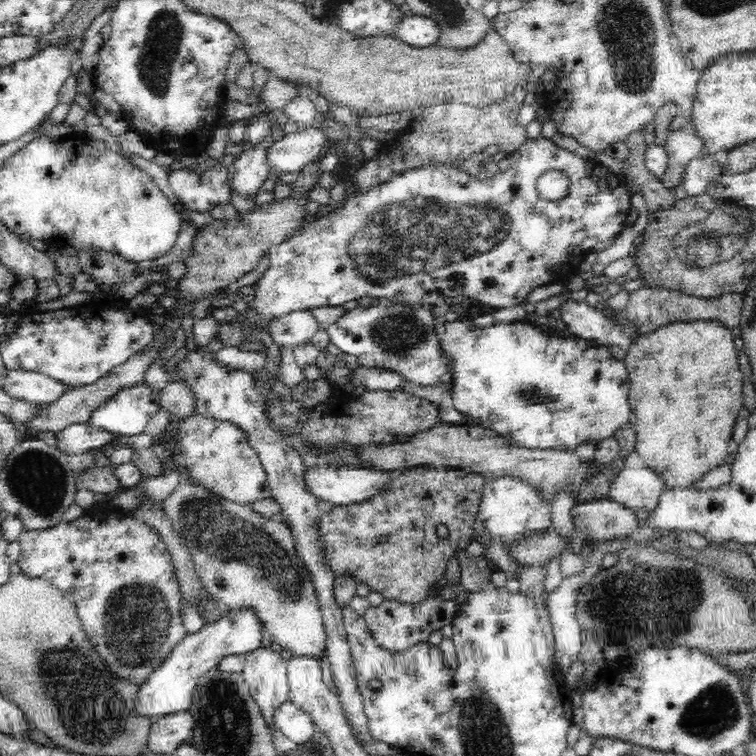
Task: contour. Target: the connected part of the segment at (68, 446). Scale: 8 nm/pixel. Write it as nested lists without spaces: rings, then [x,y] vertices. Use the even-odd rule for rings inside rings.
[[[88,420],[83,423],[73,424],[70,427],[66,427],[64,430],[55,433],[55,435],[57,438],[57,449],[68,456],[75,456],[76,454],[88,452],[89,449],[100,448],[101,446],[110,443],[115,435],[120,434],[113,434],[113,432],[100,430],[99,428],[92,426]]]

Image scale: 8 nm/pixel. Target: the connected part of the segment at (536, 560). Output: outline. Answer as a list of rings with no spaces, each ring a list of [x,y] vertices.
[[[548,527],[539,534],[526,536],[520,544],[514,544],[510,554],[526,567],[544,568],[552,558],[560,558],[564,549],[570,548],[571,537],[563,540],[554,527]]]

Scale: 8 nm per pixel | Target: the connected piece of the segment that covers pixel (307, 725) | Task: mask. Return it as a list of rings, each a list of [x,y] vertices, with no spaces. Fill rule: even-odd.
[[[291,701],[280,705],[272,719],[275,728],[279,728],[285,736],[297,745],[305,744],[317,732],[313,718],[310,718],[306,711],[298,708]]]

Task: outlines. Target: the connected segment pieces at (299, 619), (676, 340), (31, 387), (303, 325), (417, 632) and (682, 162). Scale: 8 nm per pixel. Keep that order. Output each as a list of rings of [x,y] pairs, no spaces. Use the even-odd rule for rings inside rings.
[[[185,481],[180,482],[162,501],[161,512],[172,530],[184,539],[184,546],[188,547],[190,558],[194,560],[198,579],[210,597],[222,600],[232,610],[252,611],[262,625],[262,631],[268,633],[273,645],[286,655],[326,657],[327,633],[315,580],[308,573],[307,566],[303,565],[295,539],[284,522],[268,519],[254,512],[248,504],[236,504]]]
[[[716,320],[675,322],[645,333],[628,346],[623,359],[629,376],[631,426],[636,431],[633,450],[660,478],[664,490],[692,487],[704,475],[726,462],[738,412],[744,406],[738,350],[730,329]]]
[[[6,369],[1,378],[1,388],[6,394],[34,404],[52,404],[66,392],[66,385],[41,372],[23,369]]]
[[[310,309],[288,312],[284,316],[272,317],[268,320],[270,334],[276,348],[298,347],[299,344],[310,341],[312,336],[322,326]]]
[[[431,597],[428,601],[418,604],[402,604],[398,601],[384,599],[377,606],[366,610],[363,620],[368,624],[372,637],[388,651],[401,651],[419,642],[428,642],[432,632],[440,631],[445,625],[451,625],[458,614],[459,606],[456,600],[442,600]]]
[[[686,127],[671,130],[665,143],[665,150],[668,152],[668,170],[662,172],[659,177],[660,186],[666,187],[674,194],[673,188],[683,182],[686,165],[701,155],[701,146],[701,141]]]

